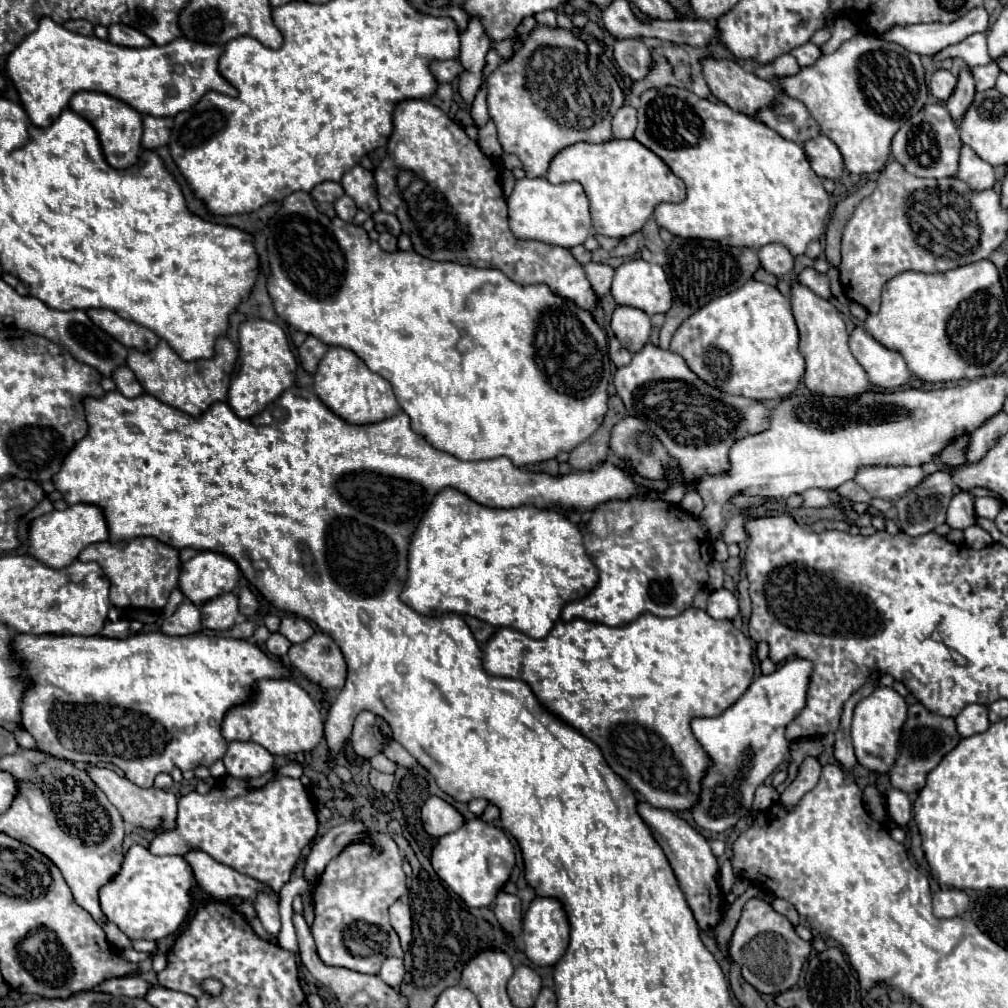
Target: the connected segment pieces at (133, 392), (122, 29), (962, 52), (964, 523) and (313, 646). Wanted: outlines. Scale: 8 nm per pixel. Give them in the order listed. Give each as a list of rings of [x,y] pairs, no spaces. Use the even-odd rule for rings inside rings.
[[[121,365],[121,367],[117,367],[113,371],[113,381],[117,385],[117,391],[123,393],[125,397],[139,397],[143,393],[143,387],[135,379],[133,371],[129,367],[125,367],[125,365]]]
[[[111,25],[109,27],[109,41],[123,47],[149,47],[153,41],[143,35],[141,31],[129,27],[129,25]]]
[[[971,35],[963,43],[957,43],[955,47],[947,47],[947,51],[941,51],[939,55],[933,55],[933,59],[947,59],[947,57],[961,57],[969,67],[987,65],[991,63],[991,57],[987,53],[987,37]]]
[[[961,491],[959,495],[955,495],[949,503],[949,509],[947,509],[947,525],[951,529],[959,529],[959,531],[965,531],[967,527],[971,527],[975,521],[975,509],[973,509],[973,497],[967,493],[967,491]]]
[[[315,633],[307,643],[291,645],[287,655],[291,665],[311,683],[327,691],[345,685],[347,665],[343,653],[327,633]]]

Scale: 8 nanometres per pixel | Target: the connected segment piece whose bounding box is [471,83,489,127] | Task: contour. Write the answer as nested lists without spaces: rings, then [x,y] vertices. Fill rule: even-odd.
[[[485,83],[479,91],[479,95],[475,97],[473,109],[471,109],[471,117],[475,121],[475,127],[483,127],[489,121],[489,113],[487,113],[487,101],[485,101]]]

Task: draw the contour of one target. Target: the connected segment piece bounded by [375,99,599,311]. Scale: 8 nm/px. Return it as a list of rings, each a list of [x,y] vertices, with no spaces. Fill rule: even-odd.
[[[423,99],[401,101],[393,111],[393,133],[387,143],[387,155],[383,157],[379,169],[375,169],[375,181],[379,191],[381,211],[399,217],[403,233],[413,241],[413,249],[435,261],[457,261],[463,265],[473,265],[481,269],[499,269],[511,281],[519,285],[545,283],[557,295],[575,301],[579,307],[593,311],[597,305],[597,295],[585,277],[583,267],[575,261],[569,249],[547,245],[541,241],[521,241],[509,231],[507,203],[503,199],[503,189],[499,183],[499,171],[493,161],[479,149],[475,141],[467,137],[463,127],[447,117],[439,107]]]

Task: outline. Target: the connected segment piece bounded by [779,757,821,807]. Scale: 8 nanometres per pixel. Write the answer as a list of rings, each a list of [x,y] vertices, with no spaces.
[[[805,757],[803,763],[801,763],[801,767],[799,767],[797,777],[781,793],[779,803],[785,805],[785,807],[793,807],[807,791],[811,791],[817,785],[819,775],[821,775],[821,763],[819,763],[819,759],[817,757]]]

